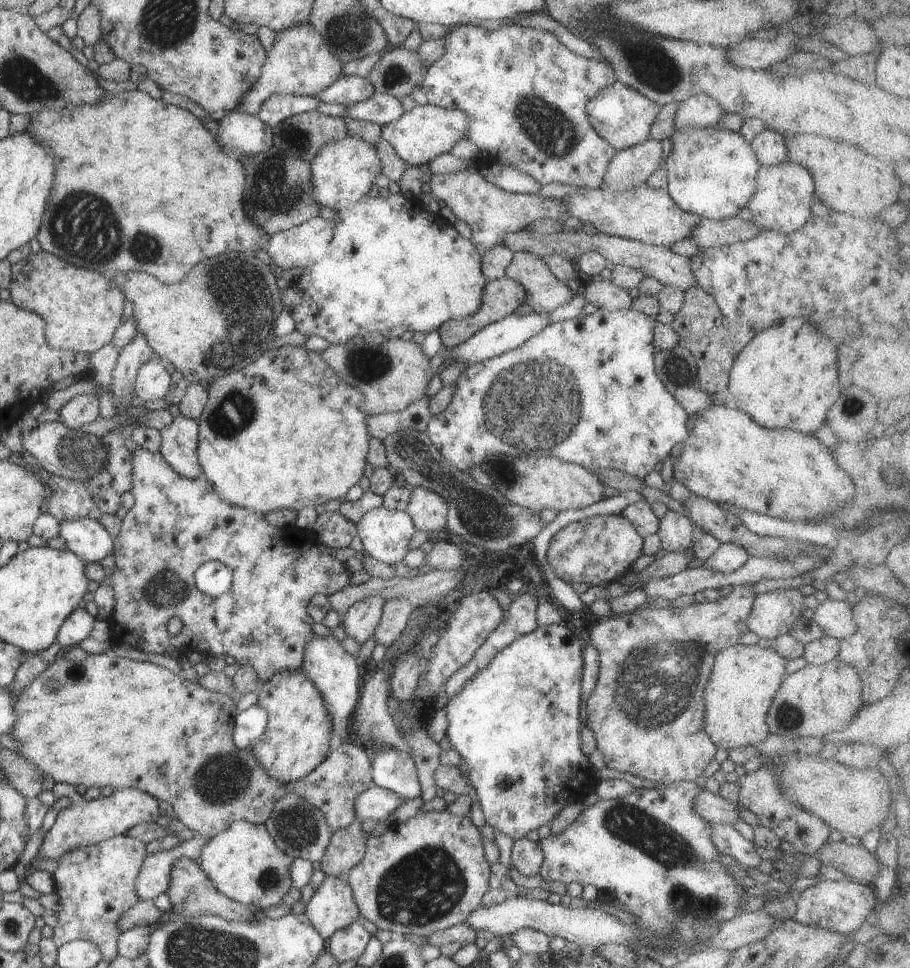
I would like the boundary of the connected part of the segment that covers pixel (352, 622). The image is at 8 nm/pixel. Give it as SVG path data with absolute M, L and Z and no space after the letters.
M368 596L355 602L342 618L347 636L358 644L366 642L378 628L385 604L386 600L380 596Z

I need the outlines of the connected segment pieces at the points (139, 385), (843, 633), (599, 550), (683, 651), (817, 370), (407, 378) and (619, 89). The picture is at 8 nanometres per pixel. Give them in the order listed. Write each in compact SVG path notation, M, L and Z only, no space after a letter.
M154 356L138 370L134 390L142 400L154 402L169 394L172 380L164 362L160 357Z
M832 599L818 604L814 610L813 619L828 636L842 640L856 632L854 614L848 601L833 601Z
M594 515L567 524L554 534L546 558L554 574L568 584L607 585L623 576L642 553L644 539L632 523L620 515Z
M752 585L733 586L728 596L720 596L714 602L692 603L683 608L646 605L639 612L615 614L594 624L590 630L590 644L598 650L599 674L594 692L587 700L588 714L583 724L594 732L606 767L646 778L655 784L680 780L695 782L706 770L718 746L704 728L704 692L716 654L738 644L749 630L747 620L757 596Z
M786 317L774 325L768 325L760 331L739 352L731 368L726 393L730 404L738 410L746 412L764 428L786 428L794 432L812 435L822 424L838 400L838 372L836 372L836 346L832 346L828 335L821 331L819 320L808 321L805 317Z
M398 337L385 339L381 345L373 345L367 338L356 344L350 339L342 344L331 343L322 351L322 358L338 376L342 376L350 386L354 386L364 396L360 410L368 417L380 413L397 413L406 410L412 402L428 396L428 383L432 380L432 376L427 370L430 367L430 358L423 353L422 346L413 340L404 341Z
M614 81L589 100L586 112L596 132L616 151L621 151L650 139L650 128L659 115L661 107L631 86Z

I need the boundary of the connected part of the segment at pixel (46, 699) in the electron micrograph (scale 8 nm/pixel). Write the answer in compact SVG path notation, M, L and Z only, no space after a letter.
M110 651L89 653L84 660L66 660L61 653L13 701L18 720L9 733L20 746L17 755L32 762L44 777L73 787L110 786L114 791L136 787L172 804L182 827L208 839L237 820L265 824L274 802L288 792L296 792L320 808L332 830L348 826L356 819L356 798L375 784L368 749L355 740L344 742L330 751L312 772L286 785L266 774L253 749L240 749L234 744L234 719L239 713L236 703L226 694L206 690L182 674L148 661L116 657Z

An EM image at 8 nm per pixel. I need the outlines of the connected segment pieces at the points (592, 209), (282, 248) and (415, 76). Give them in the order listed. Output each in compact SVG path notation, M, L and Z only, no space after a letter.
M641 184L622 192L612 192L606 188L582 190L561 198L568 208L570 216L580 222L594 224L599 232L624 237L649 245L669 248L680 240L692 236L692 230L700 224L702 218L696 214L687 213L670 198L667 188L657 189L647 184Z
M318 216L290 228L290 230L271 235L265 243L264 250L272 258L272 262L284 270L296 268L296 266L305 269L326 254L328 244L330 244L332 238L334 238L334 220L328 221Z
M403 45L392 46L387 48L380 60L376 62L374 68L368 74L368 80L372 82L376 93L400 98L402 96L411 96L414 90L421 88L427 72L428 68L426 68L426 64L420 62L418 50L406 49Z

